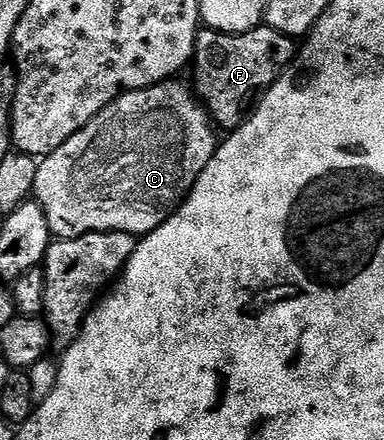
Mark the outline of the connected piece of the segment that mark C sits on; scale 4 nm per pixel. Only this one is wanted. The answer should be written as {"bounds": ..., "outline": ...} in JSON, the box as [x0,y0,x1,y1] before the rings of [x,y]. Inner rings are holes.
{"bounds":[32,79,220,241],"outline":[[[171,79],[147,89],[120,94],[83,129],[76,131],[72,139],[60,143],[56,151],[39,160],[32,197],[44,211],[55,238],[67,241],[89,233],[145,235],[178,210],[220,144],[206,106],[200,103],[187,82],[186,85],[182,79]]]}

